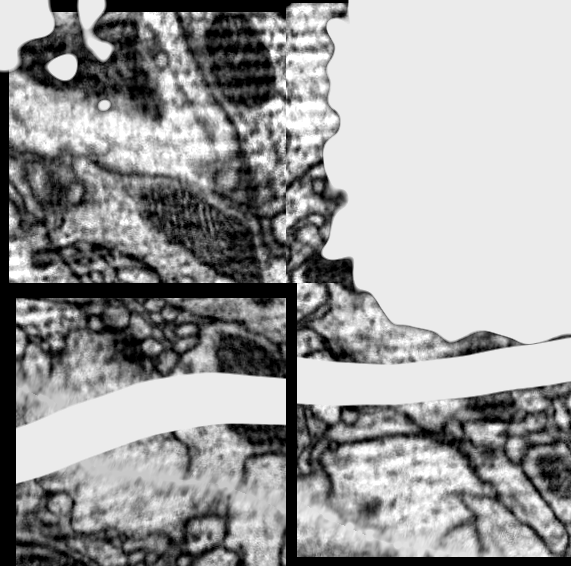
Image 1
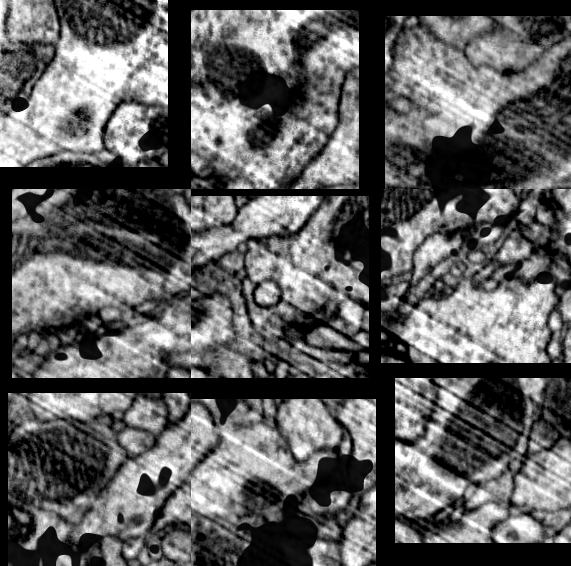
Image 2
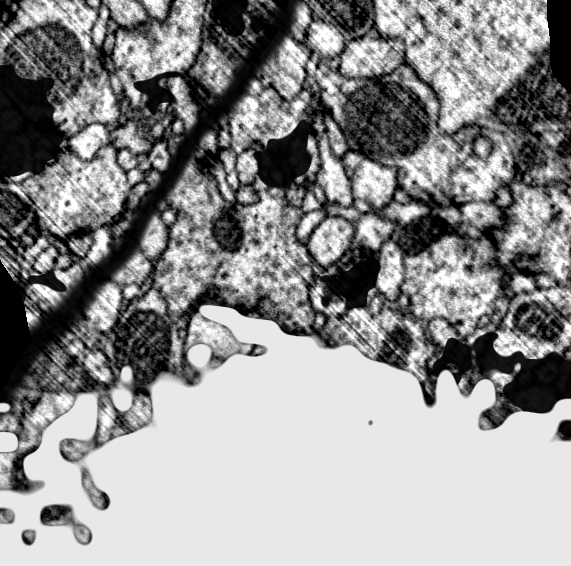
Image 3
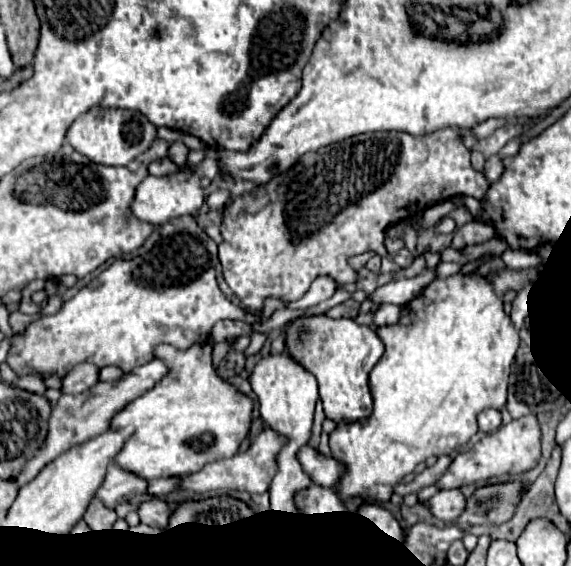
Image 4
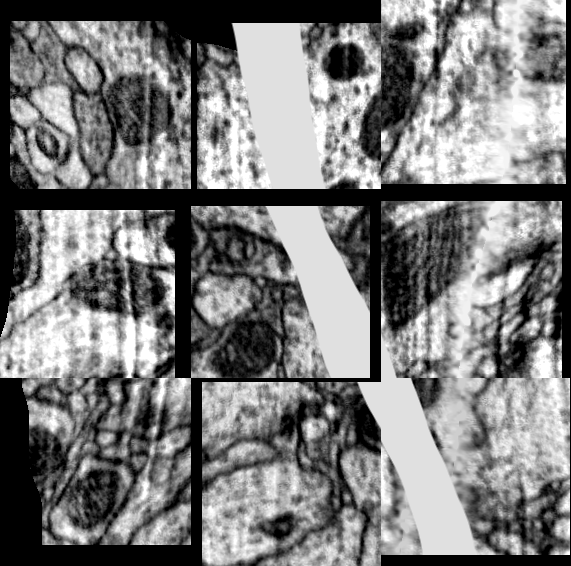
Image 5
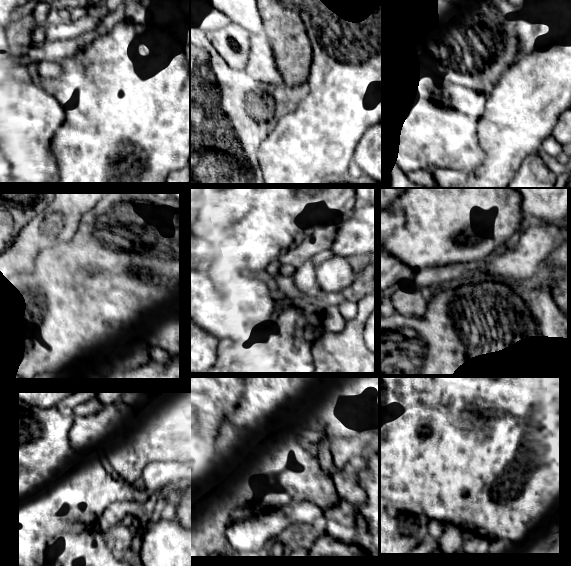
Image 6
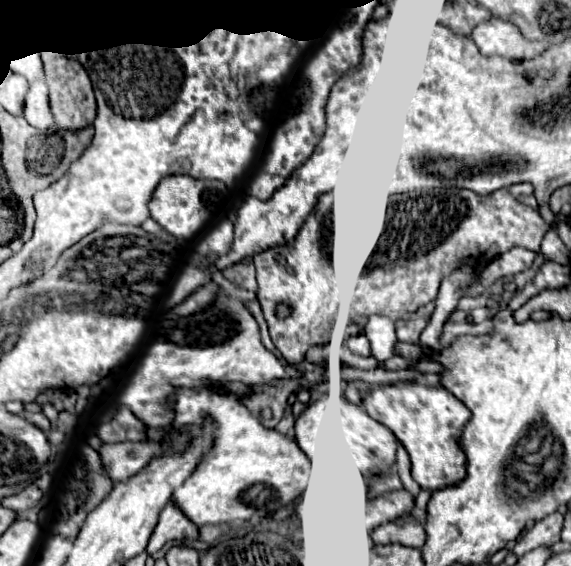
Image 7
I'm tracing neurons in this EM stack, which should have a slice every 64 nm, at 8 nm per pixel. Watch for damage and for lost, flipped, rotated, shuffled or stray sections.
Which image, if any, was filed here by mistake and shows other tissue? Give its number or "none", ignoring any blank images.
3

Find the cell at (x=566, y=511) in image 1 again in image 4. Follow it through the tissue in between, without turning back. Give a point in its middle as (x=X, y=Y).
(x=13, y=423)

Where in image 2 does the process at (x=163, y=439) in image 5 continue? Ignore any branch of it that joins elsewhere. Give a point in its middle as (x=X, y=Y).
(x=150, y=414)

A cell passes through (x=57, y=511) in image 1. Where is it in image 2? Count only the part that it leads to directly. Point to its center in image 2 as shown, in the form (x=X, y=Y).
(x=543, y=437)

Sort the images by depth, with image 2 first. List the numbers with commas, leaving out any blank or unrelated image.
2, 7, 6, 4, 5, 1

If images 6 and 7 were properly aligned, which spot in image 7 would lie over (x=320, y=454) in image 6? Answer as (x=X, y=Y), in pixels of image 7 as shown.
(x=540, y=204)

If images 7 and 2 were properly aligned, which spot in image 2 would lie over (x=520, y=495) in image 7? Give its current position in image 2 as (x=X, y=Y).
(x=470, y=455)

